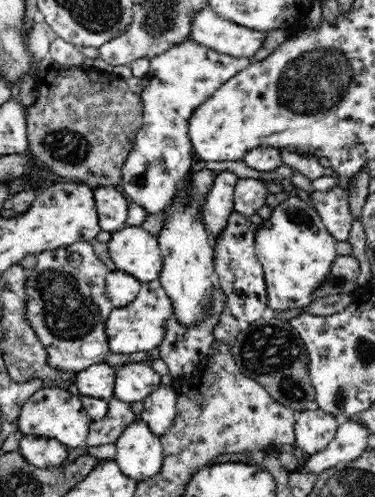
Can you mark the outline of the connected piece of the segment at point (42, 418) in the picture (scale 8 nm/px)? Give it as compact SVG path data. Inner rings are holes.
M57 387L39 389L23 404L18 417L18 432L22 435L37 435L59 441L67 447L78 448L84 445L93 421L83 408L80 396L71 395Z

